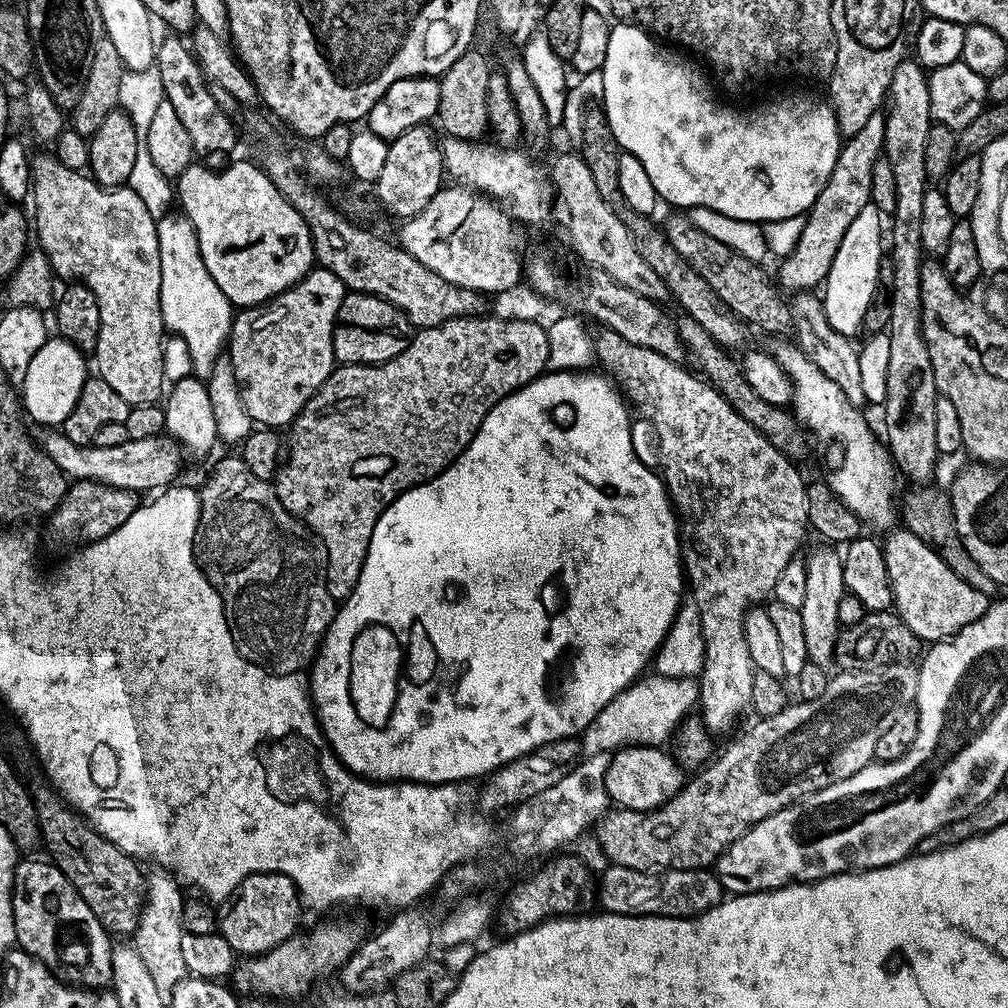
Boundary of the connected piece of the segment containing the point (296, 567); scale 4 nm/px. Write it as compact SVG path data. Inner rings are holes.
M239 455L224 456L212 468L212 473L208 476L204 488L199 489L200 494L200 525L196 528L196 562L203 570L205 578L214 586L214 590L222 598L224 607L224 617L230 626L230 634L236 643L238 654L250 662L257 664L259 668L266 668L276 675L290 674L291 672L304 672L316 658L316 653L320 650L320 641L328 627L332 625L332 619L336 616L338 607L337 601L332 599L328 583L324 577L324 570L328 563L328 555L324 549L324 544L307 526L300 521L297 516L290 514L286 506L278 498L275 487L269 481L262 478L254 478L250 474L250 469L246 467L246 462L240 460Z

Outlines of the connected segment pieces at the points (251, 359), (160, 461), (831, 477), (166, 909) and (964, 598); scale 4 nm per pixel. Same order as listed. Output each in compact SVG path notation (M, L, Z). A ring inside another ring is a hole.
M313 267L293 288L287 288L273 300L257 304L254 308L237 311L232 317L232 328L228 335L226 355L234 366L234 378L242 398L242 406L257 425L280 430L291 425L296 415L310 402L310 398L324 385L336 364L332 349L332 335L336 325L338 306L346 294L344 283L330 270Z
M52 430L42 447L46 455L64 472L64 475L77 480L97 480L122 490L147 494L151 488L164 490L173 483L180 472L182 449L171 436L161 434L156 437L138 438L122 442L122 446L85 446L70 442L63 431ZM172 480L172 481L171 481Z
M795 343L778 345L774 348L774 355L792 383L791 411L810 433L811 439L815 443L817 440L824 447L823 479L830 486L830 490L834 490L834 494L838 494L838 498L842 498L842 502L846 502L846 506L850 506L850 510L854 510L854 514L859 516L861 521L868 523L869 520L876 528L891 529L898 520L898 491L896 492L898 474L887 447L881 441L880 444L876 441L867 418L862 414L864 412L852 405L842 394L842 390L826 377L822 370L818 370Z
M154 868L145 877L144 905L132 933L132 945L139 958L145 963L158 994L169 999L181 981L187 979L188 967L183 961L182 938L185 931L181 926L182 906L185 897L179 881L167 869Z
M907 530L896 531L889 531L885 535L889 536L882 540L886 570L889 572L893 592L894 612L900 616L902 622L906 622L906 626L910 626L910 630L914 630L917 641L946 640L950 636L958 635L963 628L970 626L970 622L978 622L978 618L982 618L982 614L986 614L990 597L964 582L958 574L950 570L934 548L926 542L920 541L914 533Z

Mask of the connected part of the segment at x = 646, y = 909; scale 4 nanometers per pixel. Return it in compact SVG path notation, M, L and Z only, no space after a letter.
M612 864L598 876L598 900L606 912L623 916L697 916L725 899L726 893L711 871L691 868L673 872L639 872Z

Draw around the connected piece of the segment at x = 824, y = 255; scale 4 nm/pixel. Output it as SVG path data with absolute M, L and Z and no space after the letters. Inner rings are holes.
M877 114L866 122L866 126L862 126L862 130L858 130L858 134L847 137L841 143L838 162L834 162L834 170L830 170L826 186L822 186L818 198L814 198L804 216L797 245L779 261L778 284L785 293L816 290L827 280L830 266L834 266L834 254L838 254L838 246L842 246L846 229L850 222L854 222L854 218L858 218L862 206L870 202L870 177L874 171L874 162L883 153L885 134L884 116Z

